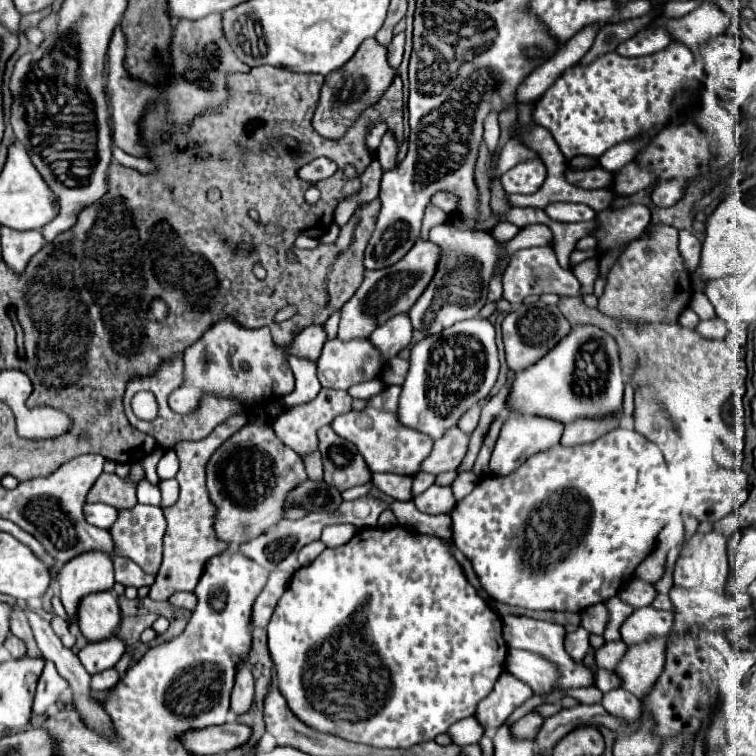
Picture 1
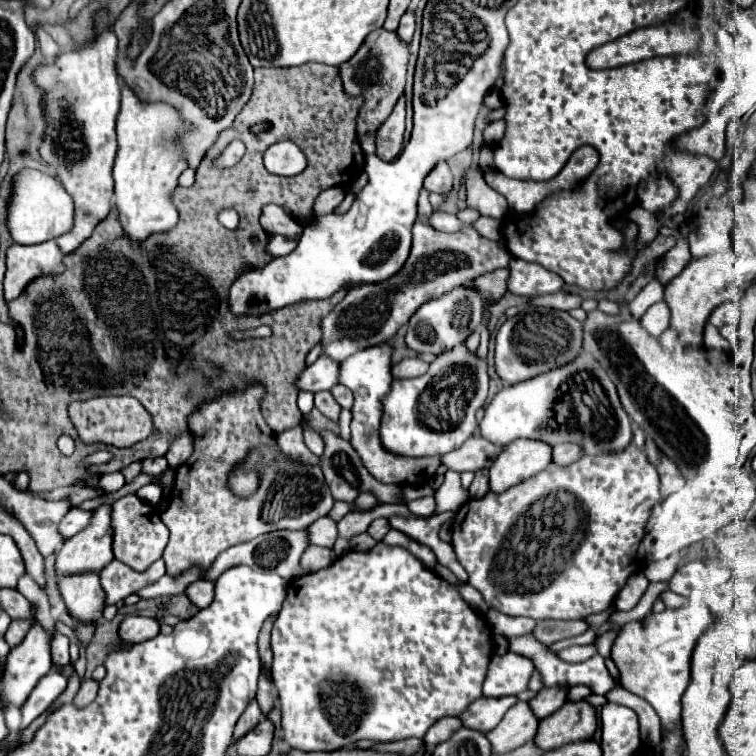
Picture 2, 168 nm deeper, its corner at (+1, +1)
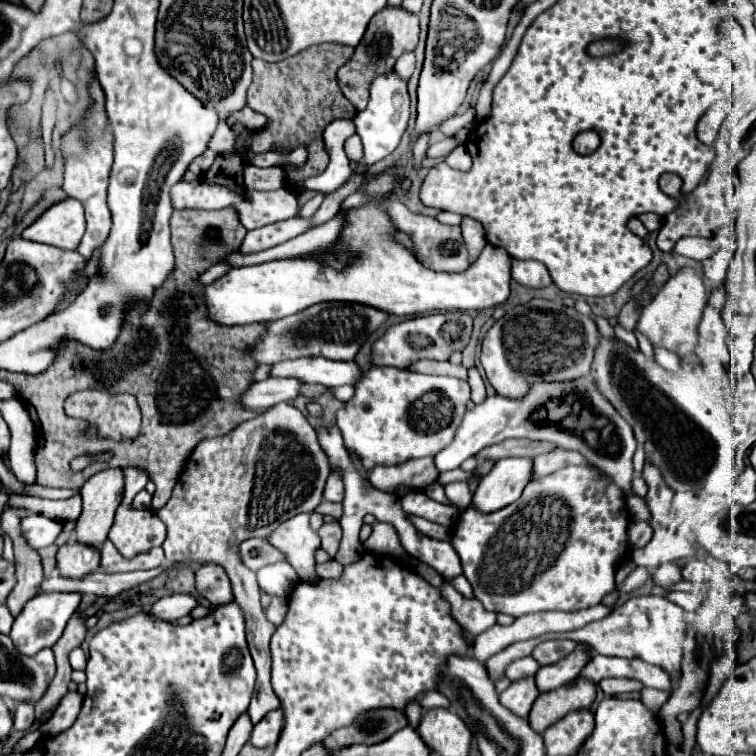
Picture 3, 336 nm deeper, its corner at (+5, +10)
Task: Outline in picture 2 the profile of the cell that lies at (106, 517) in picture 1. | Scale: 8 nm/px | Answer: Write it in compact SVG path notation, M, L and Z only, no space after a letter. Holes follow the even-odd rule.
M71 508L71 510L61 518L61 522L57 524L57 530L59 530L59 534L61 534L63 538L71 538L73 534L81 532L81 530L87 526L89 518L91 518L91 512L85 512L85 510L79 510L79 508Z

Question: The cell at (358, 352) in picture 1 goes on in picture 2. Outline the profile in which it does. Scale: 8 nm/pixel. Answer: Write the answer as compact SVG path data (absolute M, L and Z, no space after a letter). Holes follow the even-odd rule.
M317 358L315 364L307 366L295 380L295 386L299 392L321 392L331 390L337 384L337 370L339 364L329 358Z

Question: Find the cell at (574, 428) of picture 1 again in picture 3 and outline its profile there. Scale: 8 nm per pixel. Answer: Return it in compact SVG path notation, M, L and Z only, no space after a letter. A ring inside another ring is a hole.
M557 447L557 449L533 459L533 477L543 477L543 475L549 475L549 473L555 473L561 467L581 465L581 463L585 463L581 453Z

